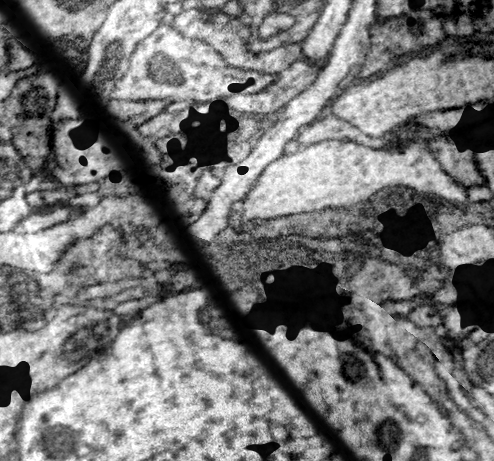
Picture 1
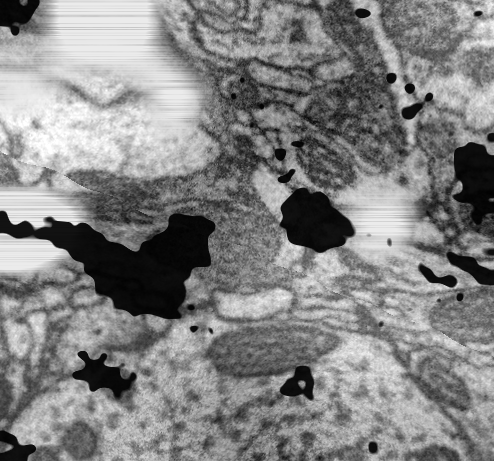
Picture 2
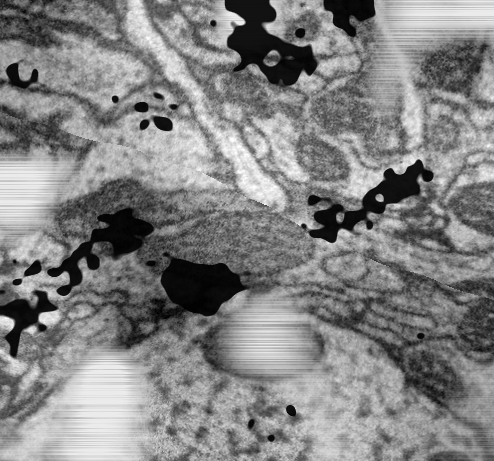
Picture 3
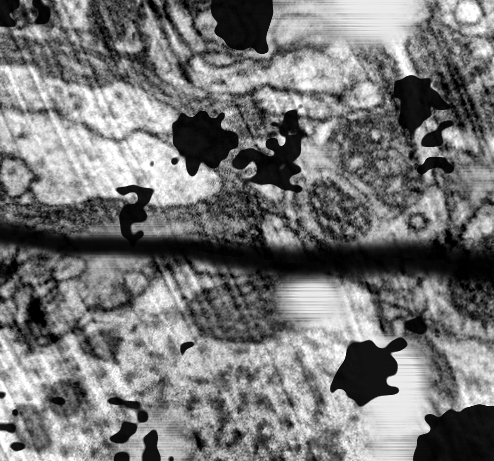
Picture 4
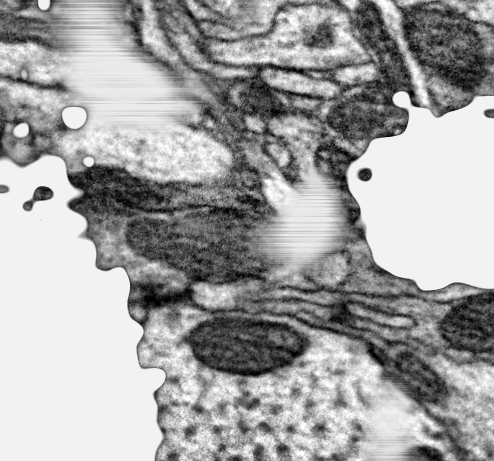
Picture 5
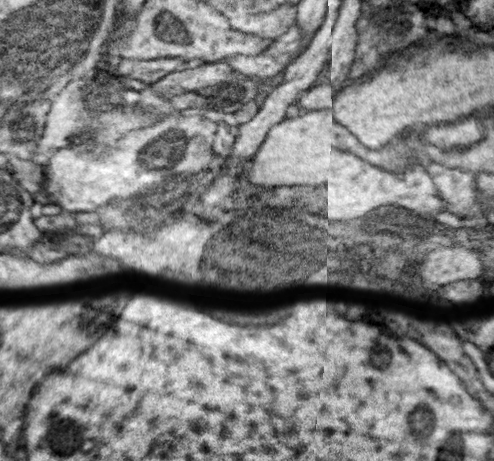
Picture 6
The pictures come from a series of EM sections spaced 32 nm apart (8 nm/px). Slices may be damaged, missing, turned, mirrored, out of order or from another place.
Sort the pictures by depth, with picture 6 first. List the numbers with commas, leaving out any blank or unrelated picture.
6, 1, 3, 5, 2, 4

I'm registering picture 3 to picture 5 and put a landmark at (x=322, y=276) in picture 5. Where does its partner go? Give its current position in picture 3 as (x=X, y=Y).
(x=343, y=272)

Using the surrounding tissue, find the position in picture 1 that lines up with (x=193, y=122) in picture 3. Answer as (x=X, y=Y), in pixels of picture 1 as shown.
(x=277, y=160)

